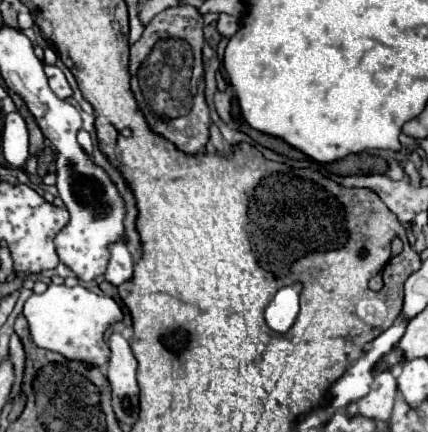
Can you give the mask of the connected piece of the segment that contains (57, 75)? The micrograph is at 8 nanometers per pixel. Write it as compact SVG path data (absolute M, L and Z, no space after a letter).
M45 65L45 75L49 77L49 87L53 89L53 93L59 97L59 99L67 99L73 95L63 71L57 67L57 65Z

